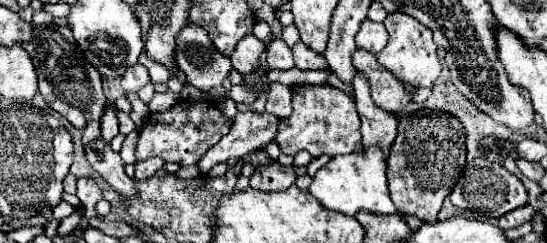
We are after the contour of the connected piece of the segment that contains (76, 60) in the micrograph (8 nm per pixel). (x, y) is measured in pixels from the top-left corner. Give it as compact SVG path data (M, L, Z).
M54 23L48 27L34 27L30 41L22 43L22 47L32 57L38 71L38 89L54 111L58 111L78 129L84 129L88 119L100 121L102 107L106 107L106 97L102 93L102 75L94 71L90 63L86 63L86 57L82 55L78 43L74 43L70 27L58 27Z

